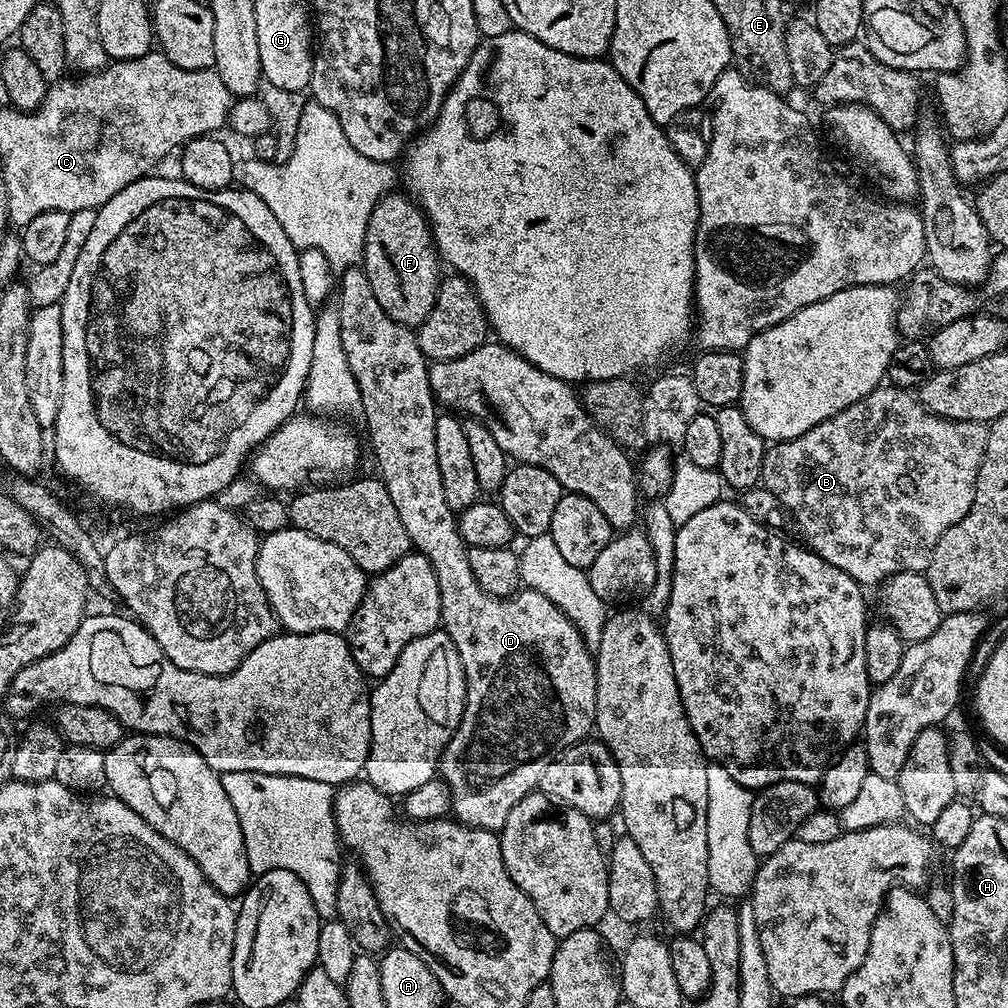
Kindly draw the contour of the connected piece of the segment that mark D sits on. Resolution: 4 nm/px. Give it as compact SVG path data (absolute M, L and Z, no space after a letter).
M353 266L343 273L344 281L339 281L338 296L340 292L340 304L335 305L338 314L338 322L342 322L342 346L346 349L346 362L350 362L350 370L358 382L360 391L360 407L362 417L368 423L368 440L372 443L372 456L376 459L378 479L384 483L386 490L390 494L390 499L394 501L394 510L398 510L398 518L402 518L402 526L408 535L408 543L420 555L425 556L434 566L434 578L438 578L438 590L440 591L440 624L442 630L454 642L454 646L460 655L460 661L464 667L464 678L468 681L468 693L464 699L464 713L460 719L460 725L456 728L456 733L450 738L448 745L444 747L444 754L440 758L439 775L448 784L448 789L452 795L451 815L462 824L468 824L471 828L481 828L487 832L499 833L503 828L506 818L510 818L510 810L522 802L531 792L537 791L542 782L542 773L550 762L554 762L561 752L566 751L571 744L578 744L593 731L596 722L596 662L593 649L582 638L582 634L542 594L538 594L533 588L524 588L512 593L511 596L495 596L482 586L474 578L474 570L470 570L470 558L468 557L468 545L464 543L457 513L446 502L446 494L442 490L442 470L438 470L438 442L436 441L436 418L438 415L438 401L432 394L430 378L428 377L429 361L425 360L422 350L416 341L416 334L413 329L404 324L394 322L386 310L378 303L378 298L374 295L374 289L370 286L370 278L366 278L363 267Z

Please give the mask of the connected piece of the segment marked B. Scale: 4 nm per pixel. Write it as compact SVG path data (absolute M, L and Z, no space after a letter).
M881 386L866 394L866 398L854 402L854 406L846 406L846 410L818 422L818 426L806 430L806 434L793 440L773 443L765 451L760 479L762 487L770 494L776 495L790 513L791 519L796 519L796 524L804 535L803 543L811 551L830 562L830 566L846 570L846 574L850 574L850 578L854 578L862 586L876 583L879 585L899 572L923 573L930 562L930 554L934 554L934 546L938 546L938 538L942 538L942 534L946 534L946 530L950 530L954 522L962 522L962 518L966 518L974 502L974 486L987 441L988 430L985 425L973 420L947 420L936 416L930 409L922 407L919 399L911 391L895 386Z

